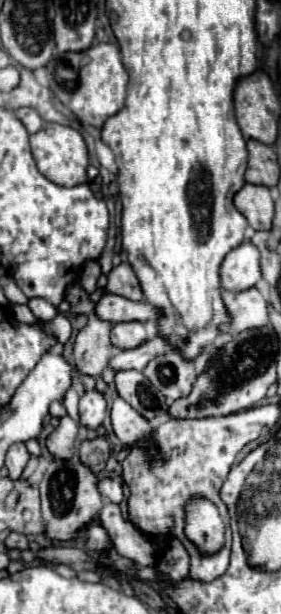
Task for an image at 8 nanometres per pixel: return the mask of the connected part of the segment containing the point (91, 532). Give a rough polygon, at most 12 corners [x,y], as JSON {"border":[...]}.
{"border":[[97,520],[87,526],[85,542],[89,550],[111,545],[107,531]]}

